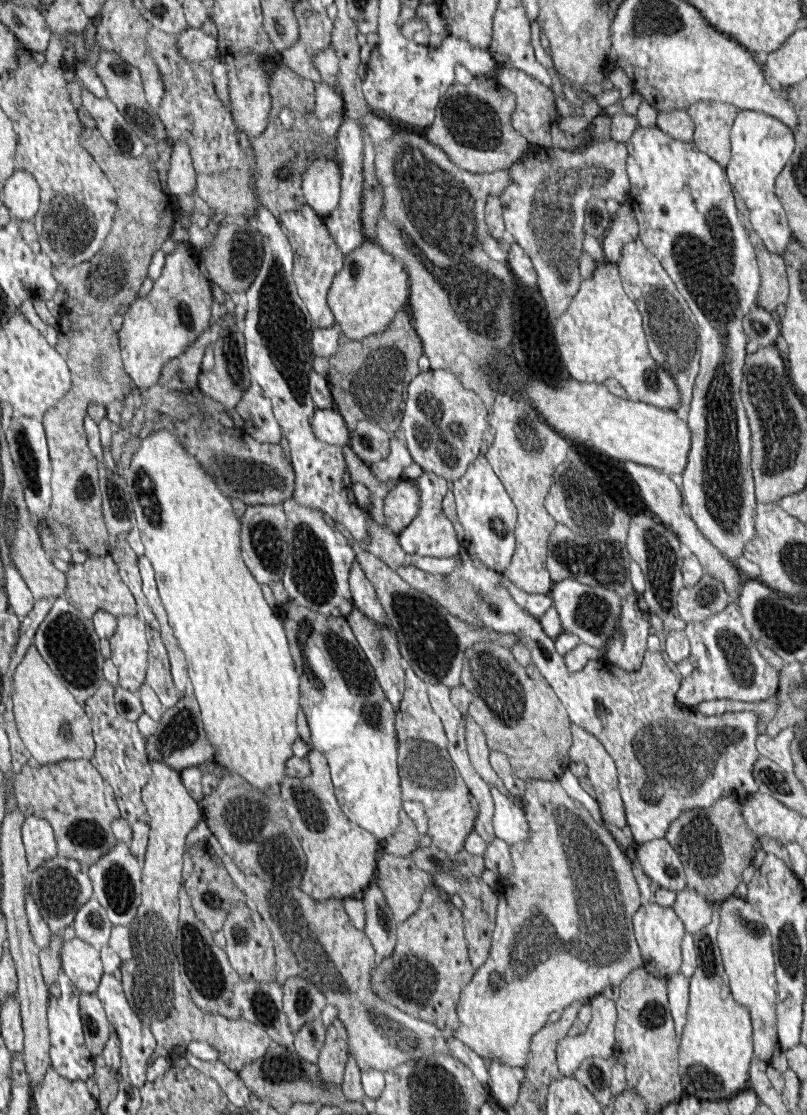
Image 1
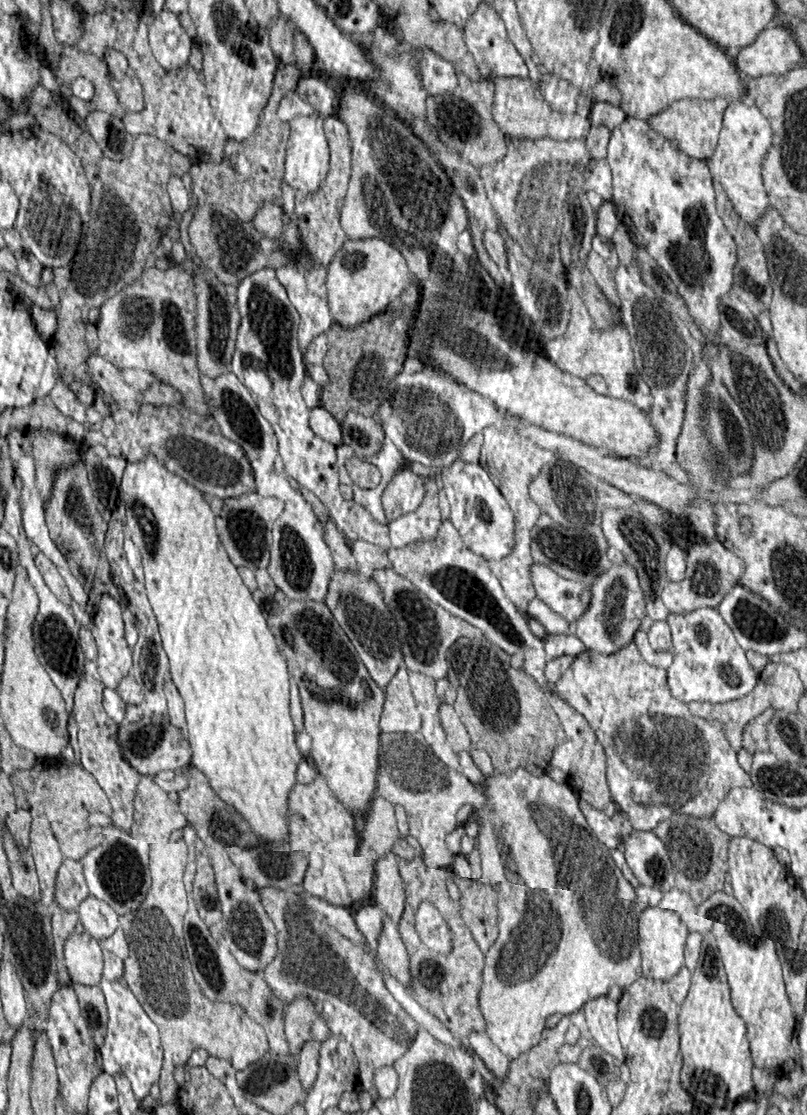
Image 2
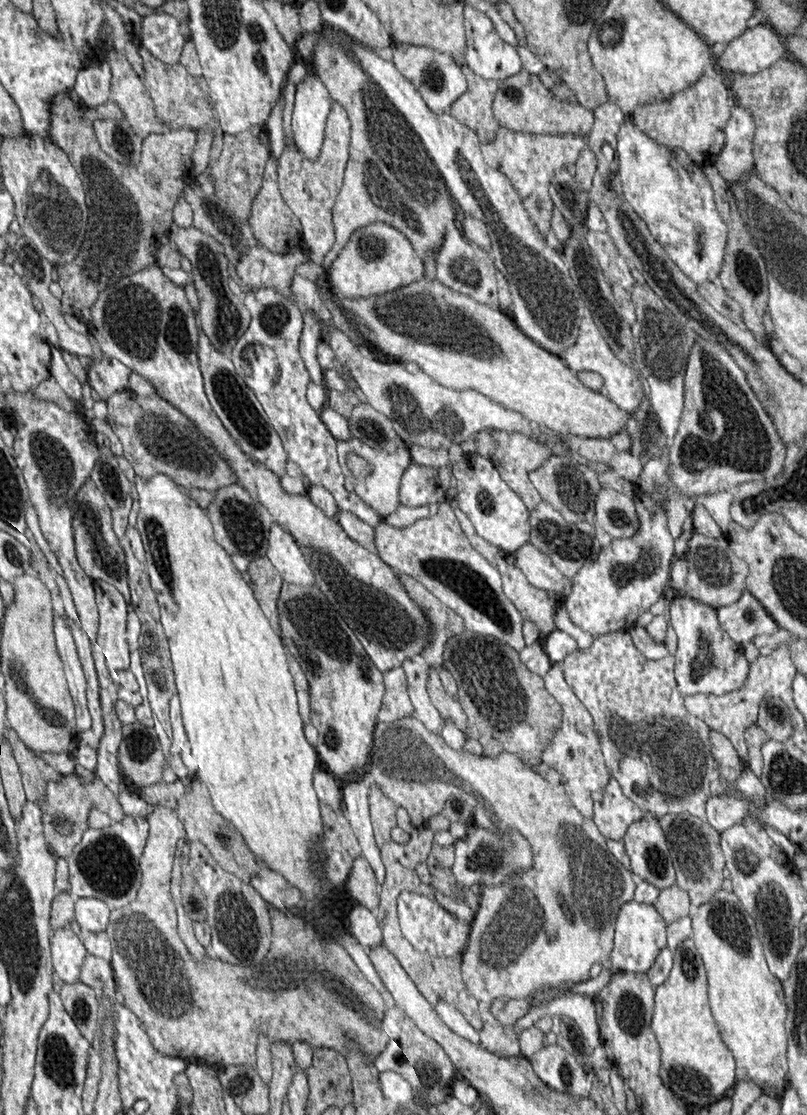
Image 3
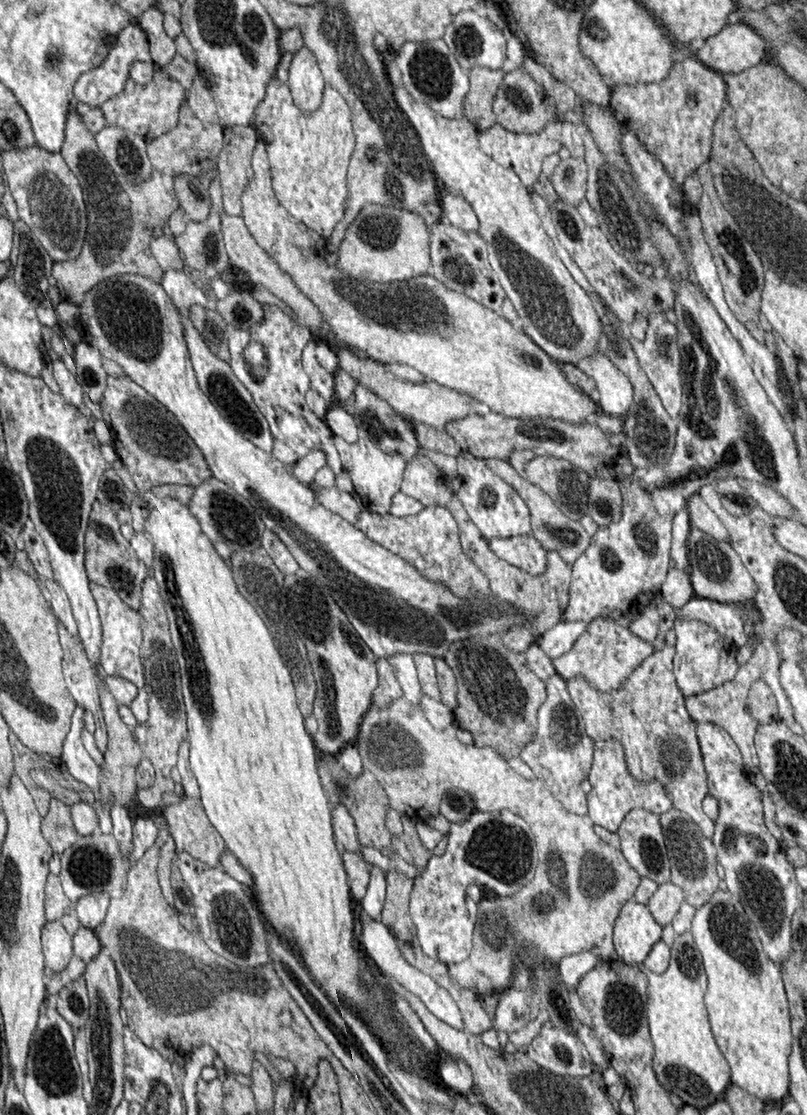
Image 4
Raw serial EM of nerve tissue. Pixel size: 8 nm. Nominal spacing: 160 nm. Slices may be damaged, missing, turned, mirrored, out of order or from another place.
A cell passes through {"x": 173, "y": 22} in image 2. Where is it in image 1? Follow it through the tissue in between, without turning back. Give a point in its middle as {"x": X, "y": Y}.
{"x": 194, "y": 45}

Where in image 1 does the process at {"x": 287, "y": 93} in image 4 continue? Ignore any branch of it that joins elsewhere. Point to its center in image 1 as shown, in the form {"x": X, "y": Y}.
{"x": 344, "y": 224}

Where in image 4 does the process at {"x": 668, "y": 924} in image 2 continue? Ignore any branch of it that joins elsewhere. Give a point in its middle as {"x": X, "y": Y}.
{"x": 637, "y": 932}

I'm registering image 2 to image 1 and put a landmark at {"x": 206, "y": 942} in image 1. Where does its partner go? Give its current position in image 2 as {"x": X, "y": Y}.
{"x": 215, "y": 944}

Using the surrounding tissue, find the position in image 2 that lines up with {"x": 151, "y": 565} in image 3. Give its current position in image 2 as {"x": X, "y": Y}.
{"x": 146, "y": 568}

